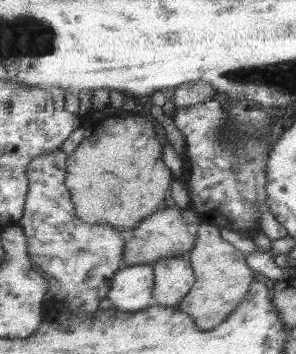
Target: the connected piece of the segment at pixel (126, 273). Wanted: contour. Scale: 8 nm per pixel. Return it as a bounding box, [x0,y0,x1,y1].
[109,265,155,313]

